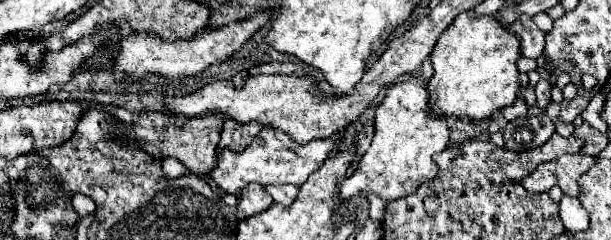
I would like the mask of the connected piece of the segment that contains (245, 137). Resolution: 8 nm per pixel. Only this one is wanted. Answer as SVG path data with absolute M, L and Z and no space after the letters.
M226 119L224 125L222 125L222 133L220 133L220 147L228 147L232 151L244 151L252 139L262 131L262 125L260 123L246 123L246 125L240 125L240 123L234 123L232 119Z

